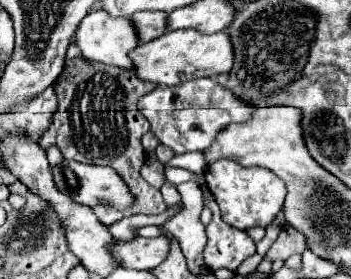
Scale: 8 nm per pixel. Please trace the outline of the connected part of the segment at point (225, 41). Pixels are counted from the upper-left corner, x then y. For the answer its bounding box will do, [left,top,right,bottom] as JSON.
[130,29,234,85]

